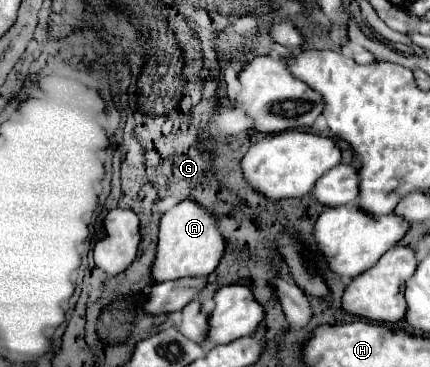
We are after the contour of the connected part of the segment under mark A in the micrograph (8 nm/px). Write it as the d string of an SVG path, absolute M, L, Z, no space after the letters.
M183 200L161 218L157 256L151 274L157 282L179 280L185 276L207 276L217 268L219 260L225 254L225 248L227 240L217 230L217 218L195 200Z

